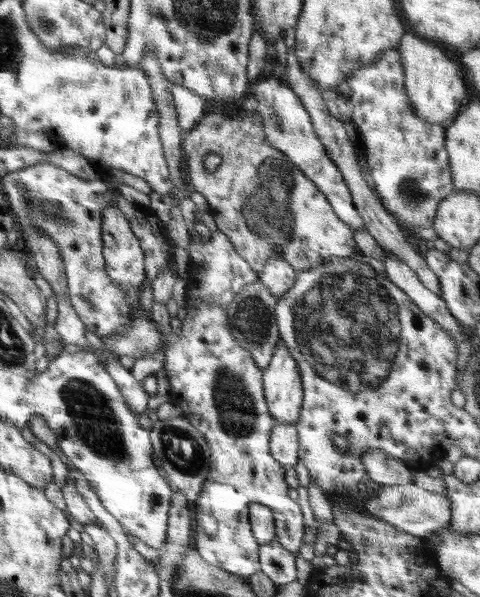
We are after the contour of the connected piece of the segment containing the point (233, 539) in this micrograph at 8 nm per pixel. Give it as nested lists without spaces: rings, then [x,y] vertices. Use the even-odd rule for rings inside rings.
[[[116,202],[114,205],[108,205],[104,212],[102,212],[102,226],[101,226],[101,240],[103,241],[103,258],[105,260],[105,270],[106,274],[109,274],[111,278],[111,282],[116,284],[116,288],[120,288],[122,292],[128,292],[130,297],[128,297],[128,304],[130,305],[130,320],[126,323],[126,327],[124,327],[124,332],[122,333],[114,333],[114,335],[110,335],[110,337],[104,337],[102,342],[104,342],[104,346],[108,348],[108,350],[112,350],[112,353],[116,353],[119,357],[129,356],[134,357],[137,362],[140,359],[147,358],[148,356],[162,353],[163,352],[163,366],[162,371],[166,373],[168,380],[170,381],[170,390],[169,392],[178,396],[177,403],[182,406],[182,412],[186,416],[186,420],[196,428],[206,440],[206,443],[209,446],[209,452],[211,454],[211,463],[210,463],[210,472],[208,472],[208,478],[204,481],[203,490],[196,501],[193,504],[193,511],[195,515],[194,522],[194,536],[192,536],[192,540],[194,541],[194,548],[198,551],[198,554],[206,561],[208,564],[212,566],[218,566],[222,570],[229,572],[230,574],[238,575],[241,577],[251,577],[253,574],[259,573],[260,563],[259,559],[259,542],[256,540],[256,537],[253,535],[251,524],[249,523],[249,507],[254,504],[260,504],[266,506],[273,514],[275,520],[275,530],[276,530],[276,540],[282,544],[282,546],[297,554],[298,549],[302,543],[302,537],[304,534],[304,523],[302,522],[302,512],[300,506],[296,504],[296,501],[292,500],[288,496],[289,486],[286,484],[286,480],[284,480],[284,467],[270,454],[269,441],[271,438],[272,430],[274,429],[275,422],[270,415],[270,411],[268,411],[268,406],[265,400],[265,393],[263,390],[263,372],[258,369],[258,366],[254,363],[254,359],[249,356],[248,351],[244,350],[244,347],[240,347],[238,345],[238,341],[236,341],[235,336],[232,335],[231,326],[229,326],[227,322],[227,307],[233,302],[234,297],[243,290],[244,287],[250,286],[252,283],[258,280],[258,274],[254,269],[248,264],[248,261],[240,256],[235,250],[232,241],[220,231],[214,231],[211,233],[211,238],[207,241],[200,240],[200,236],[196,234],[196,230],[194,228],[191,231],[190,242],[189,242],[189,258],[191,259],[191,264],[194,269],[194,274],[198,274],[198,278],[200,278],[200,284],[198,284],[198,288],[196,290],[192,290],[192,300],[188,300],[188,302],[196,302],[196,306],[188,306],[188,312],[186,315],[186,320],[183,322],[182,328],[180,330],[180,334],[174,333],[169,328],[167,331],[170,333],[160,333],[158,331],[158,325],[156,325],[156,321],[150,317],[150,314],[146,314],[146,310],[142,308],[140,305],[140,286],[142,286],[142,282],[144,282],[145,278],[145,254],[140,246],[139,238],[132,232],[130,228],[129,220],[124,216],[124,213],[118,209]]]

